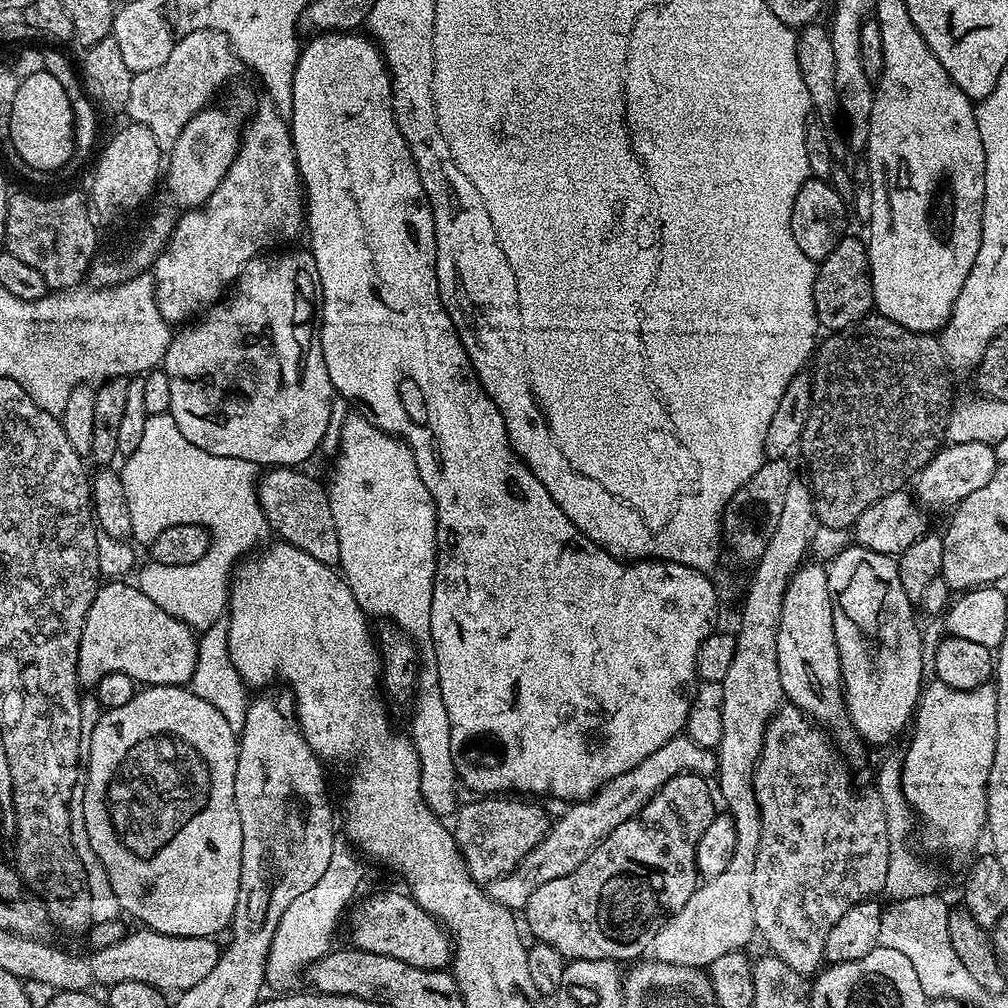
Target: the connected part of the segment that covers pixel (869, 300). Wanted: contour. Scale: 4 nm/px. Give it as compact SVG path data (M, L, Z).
M846 234L830 250L825 260L819 261L814 278L814 310L816 323L829 333L841 332L852 324L857 324L873 311L872 271L868 261L868 246L863 239Z

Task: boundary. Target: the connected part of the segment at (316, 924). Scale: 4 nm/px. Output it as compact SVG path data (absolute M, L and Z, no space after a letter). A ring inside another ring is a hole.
M338 834L331 847L330 863L322 877L290 902L289 909L282 916L271 943L271 954L268 956L265 985L275 993L291 991L295 982L302 976L302 971L320 960L333 949L332 938L340 916L353 900L364 876L361 857L345 835Z

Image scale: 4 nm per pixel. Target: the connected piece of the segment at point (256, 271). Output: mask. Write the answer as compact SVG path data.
M272 250L246 262L246 266L240 272L240 277L227 295L217 300L203 313L200 319L204 320L197 319L192 322L197 322L197 324L189 323L184 326L189 326L189 328L182 329L180 333L177 331L171 337L162 361L166 378L170 378L168 412L174 418L174 422L178 422L178 430L182 430L182 438L186 438L186 442L194 442L198 450L206 450L222 458L246 458L246 462L254 462L257 466L304 466L312 455L317 455L323 435L326 434L327 422L330 421L331 402L334 399L334 389L330 382L330 374L326 370L326 362L322 358L322 346L320 345L318 292L314 287L320 283L318 266L314 262L311 251L284 251L288 250Z

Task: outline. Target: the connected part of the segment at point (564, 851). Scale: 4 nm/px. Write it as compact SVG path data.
M687 734L675 736L670 742L658 746L650 758L644 758L634 766L634 770L626 770L626 774L618 774L618 778L607 780L605 784L586 800L571 805L572 808L560 821L553 823L548 831L548 837L526 856L509 876L493 880L490 884L490 894L500 904L513 910L524 910L528 907L528 899L538 886L550 882L554 878L562 878L562 874L570 874L586 862L586 858L595 848L608 837L622 822L639 816L642 809L648 805L650 798L670 778L693 772L695 776L711 777L717 771L718 756L713 749L703 748L694 742Z

